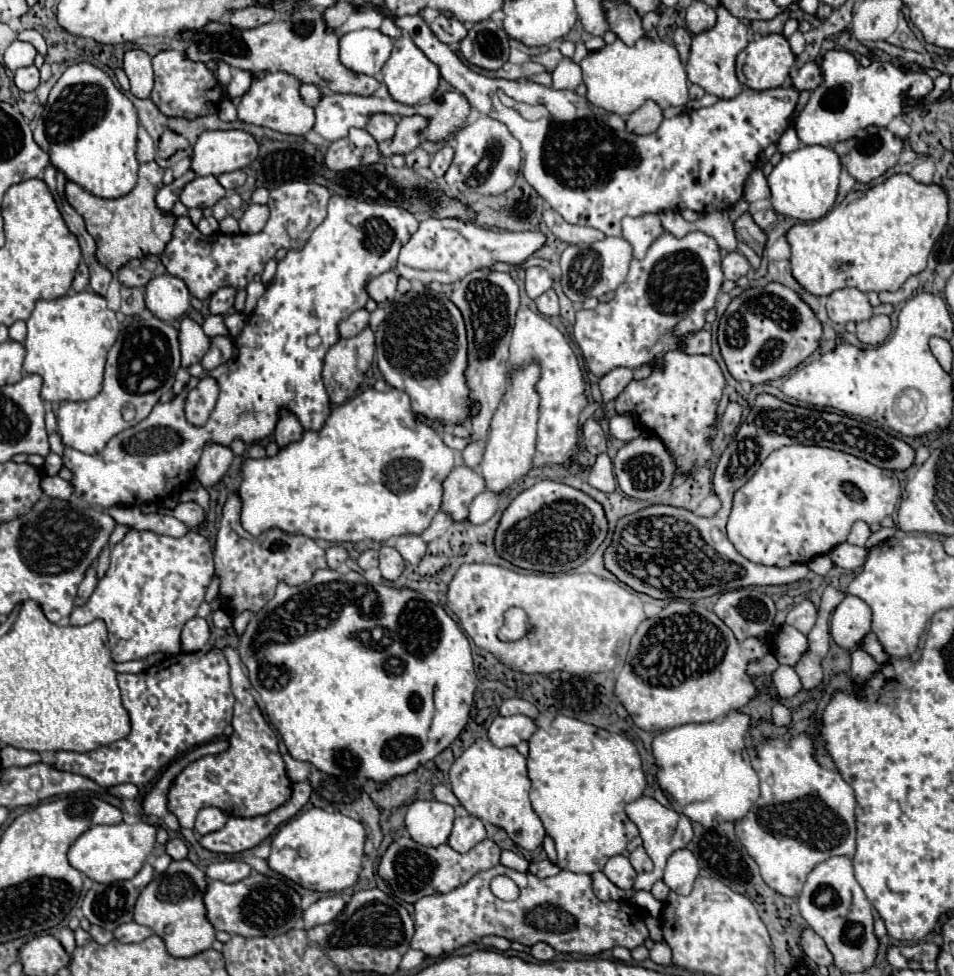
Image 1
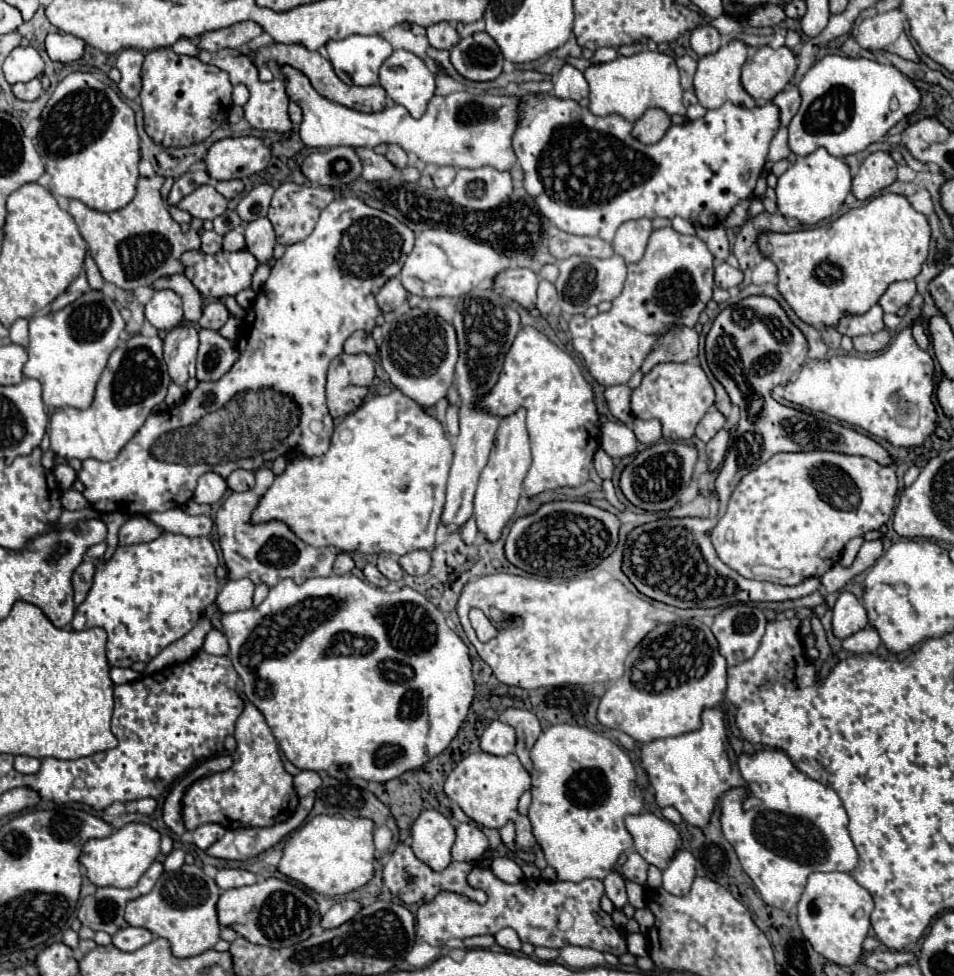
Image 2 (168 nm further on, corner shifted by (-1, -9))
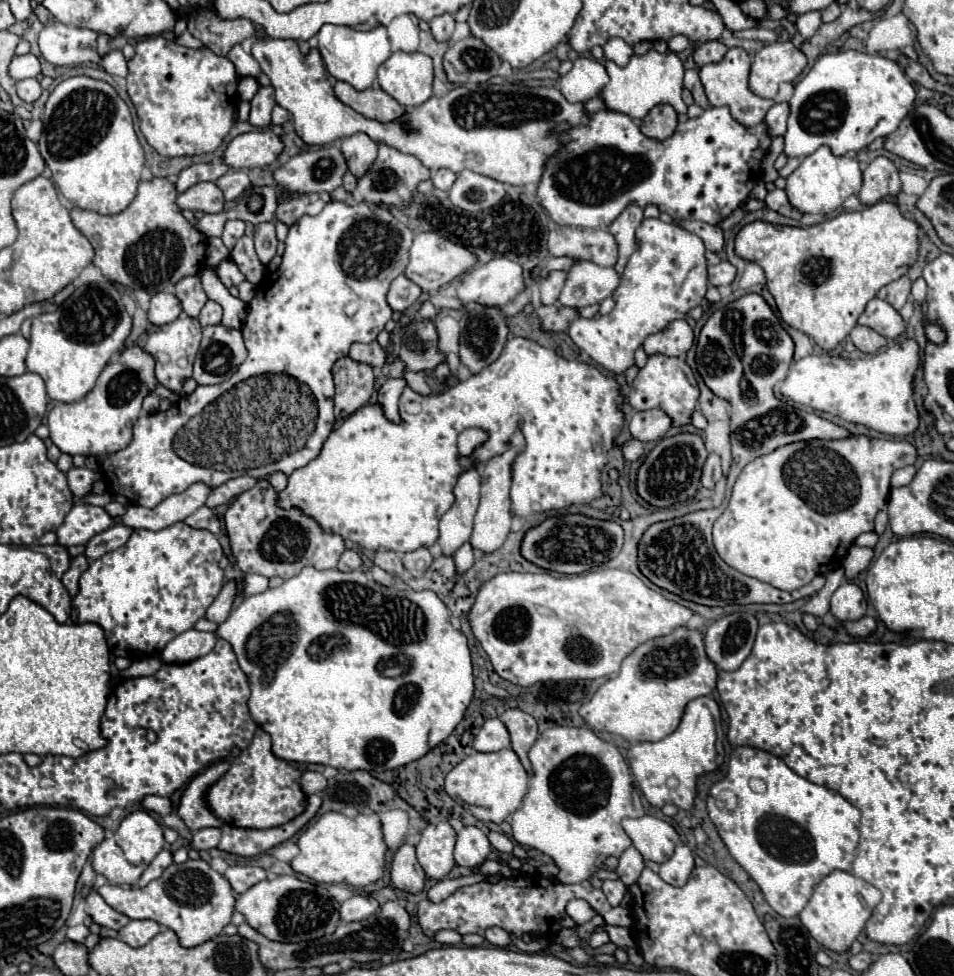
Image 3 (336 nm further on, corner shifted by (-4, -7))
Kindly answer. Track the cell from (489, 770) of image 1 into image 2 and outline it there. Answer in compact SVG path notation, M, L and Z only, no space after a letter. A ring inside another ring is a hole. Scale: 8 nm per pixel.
M475 751L469 753L463 761L459 761L459 765L451 771L451 775L445 781L445 795L453 803L457 803L467 817L471 817L475 823L483 827L501 829L507 821L513 821L516 830L516 848L529 851L535 849L537 843L531 835L531 823L527 815L517 811L517 799L529 787L531 787L531 777L513 753L499 757L485 751Z

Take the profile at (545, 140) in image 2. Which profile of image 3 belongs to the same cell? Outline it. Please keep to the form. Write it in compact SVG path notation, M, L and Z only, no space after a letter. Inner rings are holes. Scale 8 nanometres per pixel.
M710 107L700 117L680 123L674 135L666 141L648 139L634 119L610 109L588 113L586 125L570 125L562 121L554 127L554 133L558 135L560 149L544 165L544 175L538 183L538 197L552 221L586 229L610 227L612 221L632 203L642 209L646 205L656 205L674 219L698 219L718 225L750 197L750 191L760 179L764 155L772 143L766 123L744 127L730 115L728 107Z

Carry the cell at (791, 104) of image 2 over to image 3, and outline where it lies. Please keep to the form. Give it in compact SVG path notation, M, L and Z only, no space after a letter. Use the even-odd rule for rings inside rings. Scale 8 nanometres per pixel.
M774 103L766 115L766 125L770 127L770 135L784 135L786 133L786 121L790 115L790 105L788 103Z

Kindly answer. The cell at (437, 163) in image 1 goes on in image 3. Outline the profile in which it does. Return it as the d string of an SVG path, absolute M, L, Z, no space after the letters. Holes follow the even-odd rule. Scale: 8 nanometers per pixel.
M440 169L440 171L436 171L436 175L432 177L434 187L438 187L438 189L442 189L442 191L448 191L448 189L452 187L454 179L456 179L456 175L454 175L450 169Z

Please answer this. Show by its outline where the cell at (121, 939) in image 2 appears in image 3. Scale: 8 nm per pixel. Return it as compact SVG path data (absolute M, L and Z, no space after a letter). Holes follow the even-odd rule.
M130 921L118 931L118 939L128 943L130 947L142 947L160 931L162 927L156 921Z

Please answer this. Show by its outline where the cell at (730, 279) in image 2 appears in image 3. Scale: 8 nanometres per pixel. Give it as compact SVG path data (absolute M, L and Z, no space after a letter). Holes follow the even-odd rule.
M724 259L722 263L712 265L708 269L708 281L710 281L710 285L716 285L716 287L732 285L734 277L736 277L736 267L728 259Z

